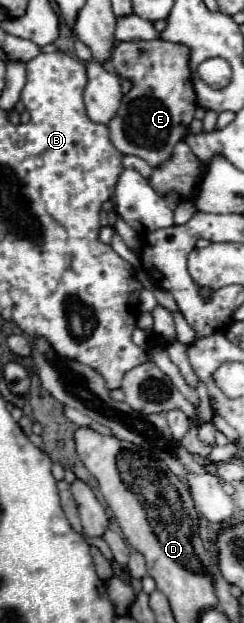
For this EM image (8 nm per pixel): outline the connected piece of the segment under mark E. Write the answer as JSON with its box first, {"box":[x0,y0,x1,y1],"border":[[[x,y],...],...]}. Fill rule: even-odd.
{"box":[109,40,197,166],"border":[[[141,40],[141,42],[119,42],[111,62],[123,78],[133,82],[131,92],[123,96],[123,104],[119,108],[119,114],[109,122],[111,130],[111,142],[117,150],[123,154],[133,154],[149,162],[151,166],[159,166],[165,162],[175,144],[189,132],[189,124],[195,118],[195,108],[197,108],[197,96],[193,92],[193,82],[191,82],[191,72],[189,72],[189,48],[183,44],[173,44],[167,40]]]}

